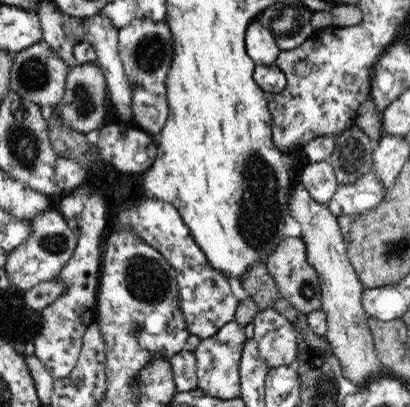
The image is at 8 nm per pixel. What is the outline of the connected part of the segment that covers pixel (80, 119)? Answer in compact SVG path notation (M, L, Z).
M96 61L86 62L69 69L63 97L50 111L59 116L72 130L88 134L110 122L107 99L107 82L103 70Z

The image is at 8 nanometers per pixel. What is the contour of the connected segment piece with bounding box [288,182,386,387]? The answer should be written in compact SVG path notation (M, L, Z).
M302 182L293 185L288 209L293 219L301 224L300 237L307 247L308 263L316 270L321 283L322 310L327 314L325 336L332 352L340 359L342 377L356 387L366 386L386 370L381 364L369 331L367 320L370 317L363 308L363 292L366 288L362 286L357 270L351 266L338 217L330 211L328 204L316 201Z

